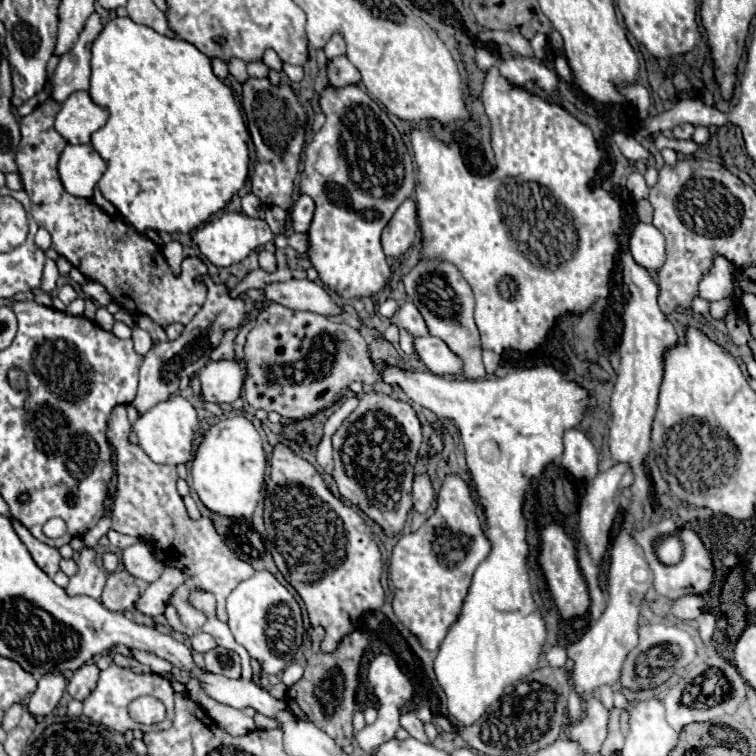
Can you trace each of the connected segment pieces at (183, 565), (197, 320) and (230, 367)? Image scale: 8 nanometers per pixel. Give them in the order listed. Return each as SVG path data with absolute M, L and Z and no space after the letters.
M116 405L112 409L112 417L108 423L108 441L116 449L116 503L112 511L112 527L118 533L134 535L134 537L148 537L154 553L160 561L178 567L180 571L188 573L190 579L180 585L168 603L172 603L178 611L183 623L190 625L192 629L198 629L204 625L206 617L198 609L190 605L190 593L194 589L212 591L216 597L216 617L220 621L226 621L226 597L232 593L232 589L254 575L254 569L236 559L228 547L224 547L224 541L220 535L216 535L216 529L212 527L212 521L208 517L202 517L198 521L190 519L182 497L176 491L176 467L172 465L158 465L154 463L138 445L128 443L130 433L130 421L126 415L126 405Z
M210 283L208 285L208 297L206 297L202 309L184 327L184 333L180 335L180 339L176 339L172 343L166 341L166 333L164 333L164 329L160 325L152 323L152 319L148 319L146 315L140 315L138 317L138 327L142 327L142 329L146 329L150 333L150 337L154 341L154 347L144 357L144 363L140 367L138 393L136 393L134 401L132 401L132 405L138 411L138 415L144 415L154 405L170 399L178 391L182 369L190 369L190 373L196 373L198 369L202 369L210 361L212 349L216 349L220 345L224 333L228 329L242 327L244 319L246 319L244 299L242 297L230 297L230 289L228 289L226 283Z
M210 361L200 371L202 399L210 403L232 403L240 397L246 379L244 363L230 361Z

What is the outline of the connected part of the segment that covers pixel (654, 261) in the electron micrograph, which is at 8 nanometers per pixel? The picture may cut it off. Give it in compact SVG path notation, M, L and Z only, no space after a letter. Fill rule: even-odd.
M638 223L630 235L630 253L646 271L658 271L666 261L664 235L654 225Z

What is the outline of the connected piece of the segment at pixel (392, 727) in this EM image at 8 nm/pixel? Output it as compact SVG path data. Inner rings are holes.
M378 709L378 719L374 725L364 727L356 733L356 741L368 755L374 755L376 749L390 741L394 733L400 729L400 709Z

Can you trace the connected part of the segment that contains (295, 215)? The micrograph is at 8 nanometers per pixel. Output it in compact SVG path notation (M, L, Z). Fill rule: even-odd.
M300 195L298 201L292 205L290 209L290 217L292 217L292 227L296 233L306 233L312 217L314 217L314 201L308 195Z

